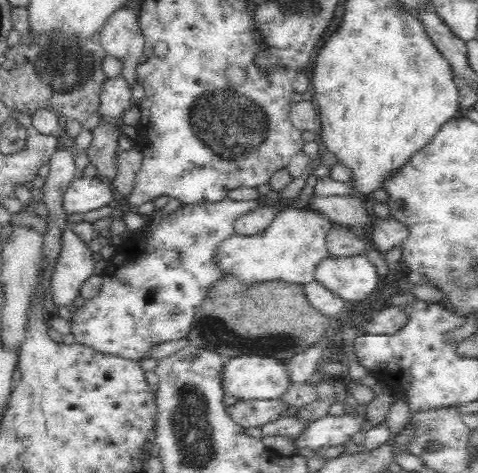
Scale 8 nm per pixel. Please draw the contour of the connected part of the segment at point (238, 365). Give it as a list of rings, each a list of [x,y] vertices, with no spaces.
[[[233,356],[223,364],[221,385],[224,394],[237,400],[272,400],[279,399],[289,388],[289,375],[285,361],[270,356]]]

